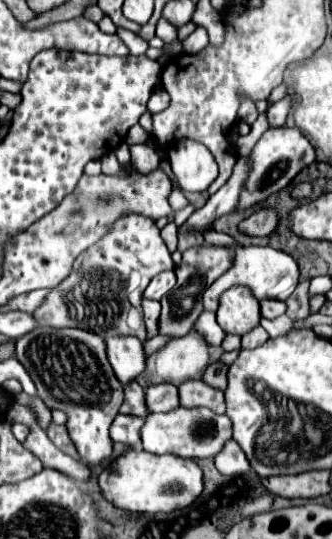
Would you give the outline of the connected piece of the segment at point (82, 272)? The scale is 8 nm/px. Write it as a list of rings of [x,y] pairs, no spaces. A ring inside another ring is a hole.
[[[125,213],[111,225],[109,233],[99,239],[99,243],[91,245],[75,259],[71,273],[51,289],[41,307],[33,311],[33,319],[41,327],[77,327],[101,335],[103,339],[133,335],[145,343],[147,329],[141,309],[143,291],[157,273],[173,267],[175,263],[155,221],[139,213]]]

